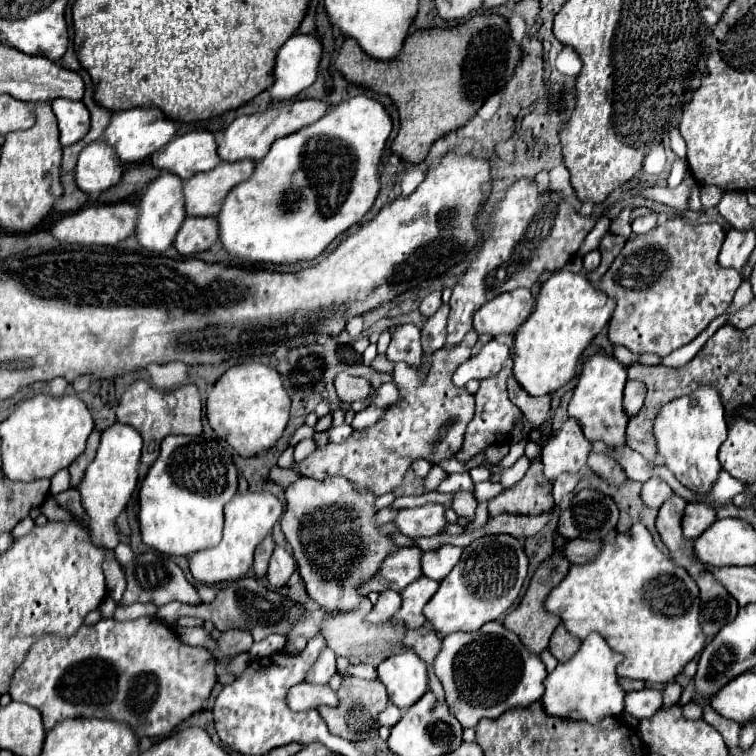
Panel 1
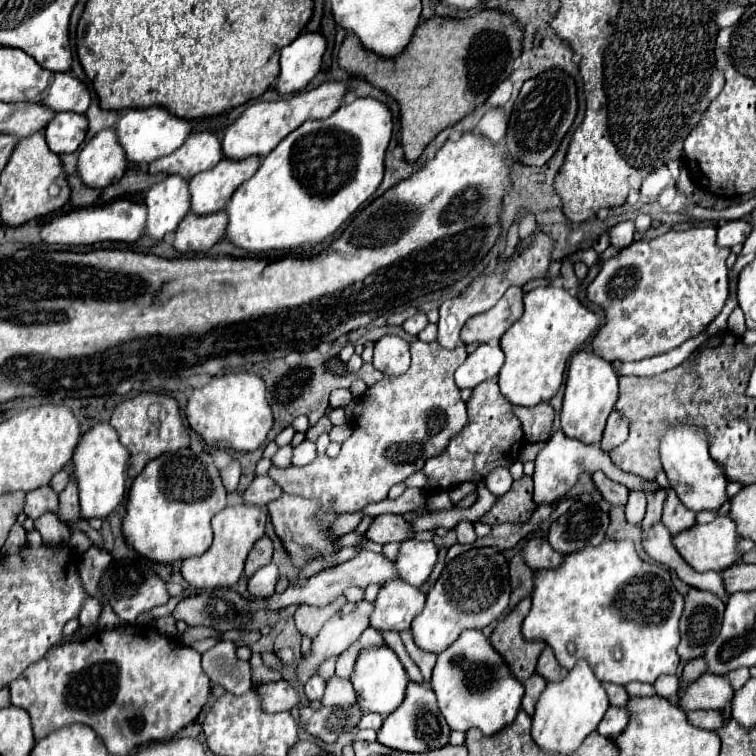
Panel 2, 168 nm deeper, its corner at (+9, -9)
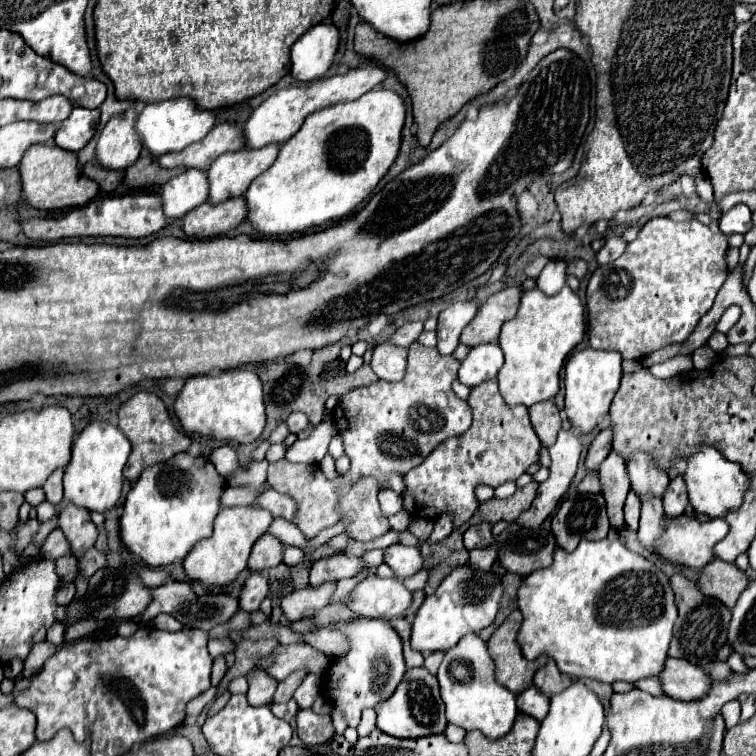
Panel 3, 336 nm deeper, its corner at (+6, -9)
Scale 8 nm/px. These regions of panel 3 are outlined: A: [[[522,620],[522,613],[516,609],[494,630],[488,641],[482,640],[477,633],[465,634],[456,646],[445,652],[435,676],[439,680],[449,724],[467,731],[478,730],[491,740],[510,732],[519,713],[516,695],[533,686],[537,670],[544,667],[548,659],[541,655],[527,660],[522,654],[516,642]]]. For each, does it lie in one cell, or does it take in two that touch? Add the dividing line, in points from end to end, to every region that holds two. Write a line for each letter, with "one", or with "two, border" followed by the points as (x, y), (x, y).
A: two, border (487, 641), (486, 646), (493, 662), (495, 679), (515, 695)

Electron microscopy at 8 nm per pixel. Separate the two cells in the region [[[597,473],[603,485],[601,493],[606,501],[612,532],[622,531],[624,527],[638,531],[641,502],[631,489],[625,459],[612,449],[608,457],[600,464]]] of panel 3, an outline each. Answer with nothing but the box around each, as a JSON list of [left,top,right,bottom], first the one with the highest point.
[[597,450,631,533],[623,490,641,531]]

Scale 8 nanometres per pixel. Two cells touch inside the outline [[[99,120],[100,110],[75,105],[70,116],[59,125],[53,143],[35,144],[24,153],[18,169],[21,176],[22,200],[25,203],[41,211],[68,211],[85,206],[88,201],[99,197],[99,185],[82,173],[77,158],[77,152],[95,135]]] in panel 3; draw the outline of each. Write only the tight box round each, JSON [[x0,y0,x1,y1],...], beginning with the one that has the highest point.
[[53,105,100,153],[18,143,99,212]]

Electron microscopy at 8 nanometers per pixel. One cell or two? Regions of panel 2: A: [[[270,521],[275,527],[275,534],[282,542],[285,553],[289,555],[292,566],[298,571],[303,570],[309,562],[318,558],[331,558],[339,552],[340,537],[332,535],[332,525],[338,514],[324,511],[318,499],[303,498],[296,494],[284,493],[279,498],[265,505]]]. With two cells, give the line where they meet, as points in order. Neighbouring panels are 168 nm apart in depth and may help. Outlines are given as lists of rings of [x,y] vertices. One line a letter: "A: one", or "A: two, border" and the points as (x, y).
A: one

